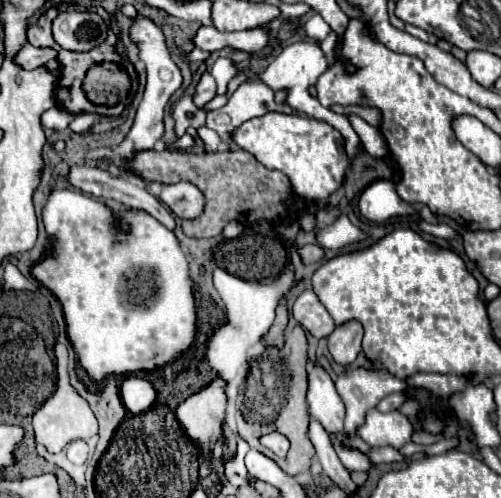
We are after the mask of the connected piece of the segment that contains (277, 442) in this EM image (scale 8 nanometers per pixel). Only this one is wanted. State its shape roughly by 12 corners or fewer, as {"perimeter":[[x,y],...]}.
{"perimeter":[[275,431],[260,442],[281,457],[290,447],[288,439]]}

